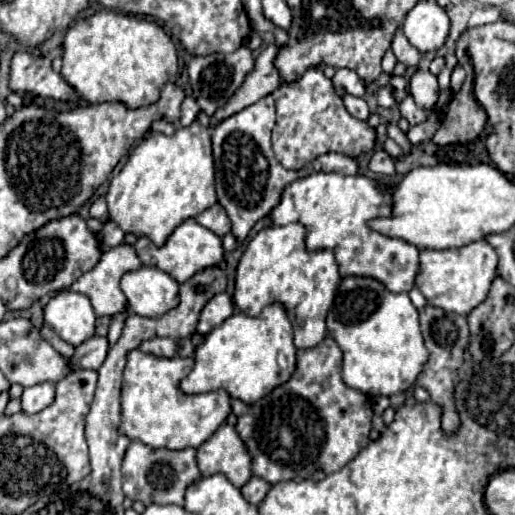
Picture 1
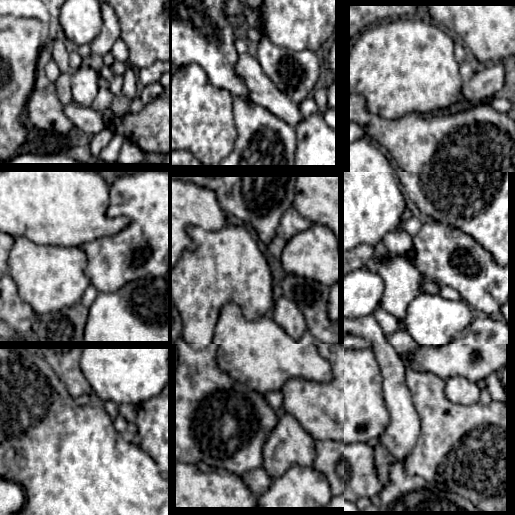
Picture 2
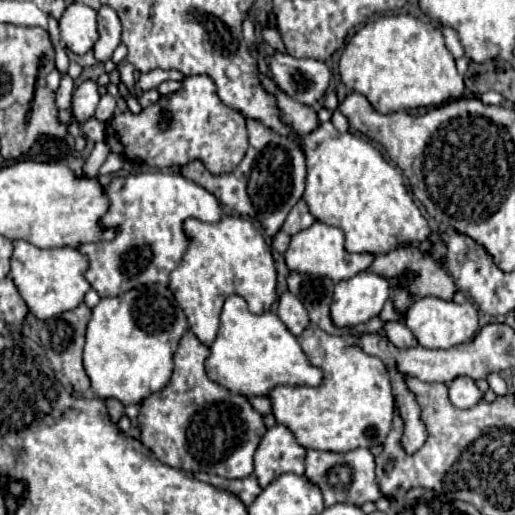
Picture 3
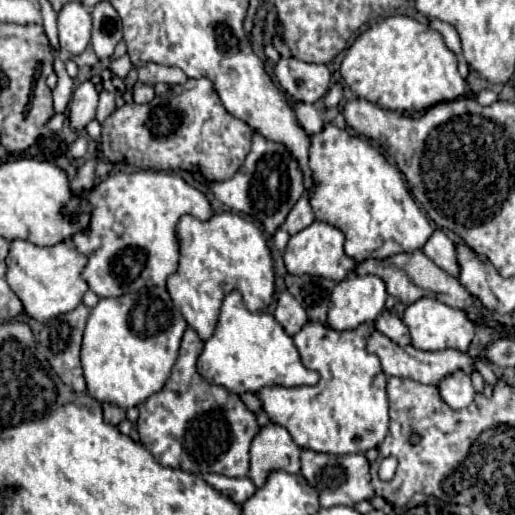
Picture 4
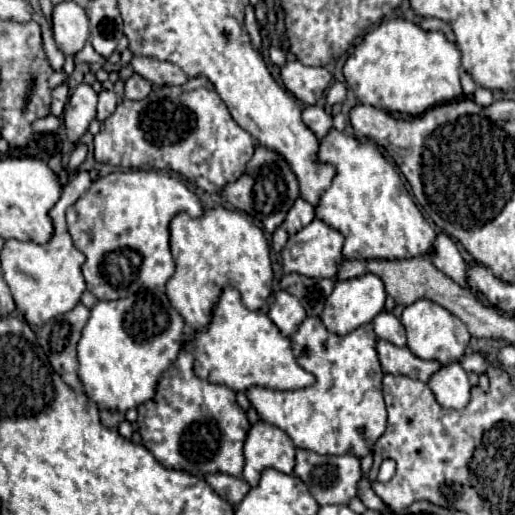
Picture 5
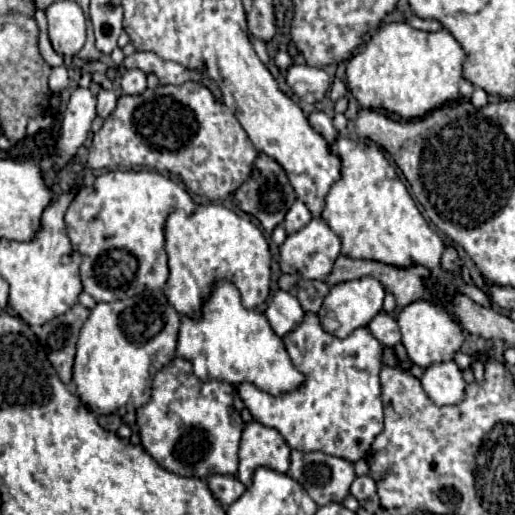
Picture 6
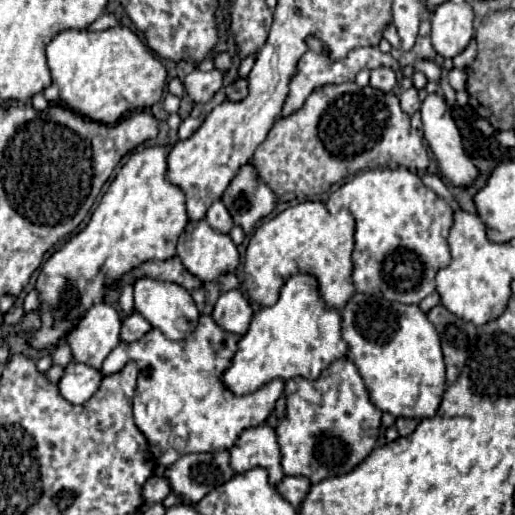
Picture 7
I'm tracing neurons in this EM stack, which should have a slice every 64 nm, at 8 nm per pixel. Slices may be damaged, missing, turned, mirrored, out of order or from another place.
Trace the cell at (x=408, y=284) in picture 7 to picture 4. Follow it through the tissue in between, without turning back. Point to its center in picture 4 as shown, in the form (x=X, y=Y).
(x=133, y=243)

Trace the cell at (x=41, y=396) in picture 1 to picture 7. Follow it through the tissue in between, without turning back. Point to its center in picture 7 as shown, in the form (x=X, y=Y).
(x=78, y=383)

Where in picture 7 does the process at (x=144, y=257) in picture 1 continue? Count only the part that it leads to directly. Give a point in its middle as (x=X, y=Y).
(x=205, y=254)

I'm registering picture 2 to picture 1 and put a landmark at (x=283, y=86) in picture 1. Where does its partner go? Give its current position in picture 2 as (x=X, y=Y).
(x=222, y=79)

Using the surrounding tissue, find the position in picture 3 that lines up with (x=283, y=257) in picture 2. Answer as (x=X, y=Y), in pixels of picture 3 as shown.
(x=289, y=253)

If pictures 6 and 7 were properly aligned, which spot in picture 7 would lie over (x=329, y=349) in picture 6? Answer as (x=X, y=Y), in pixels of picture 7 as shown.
(x=185, y=349)

